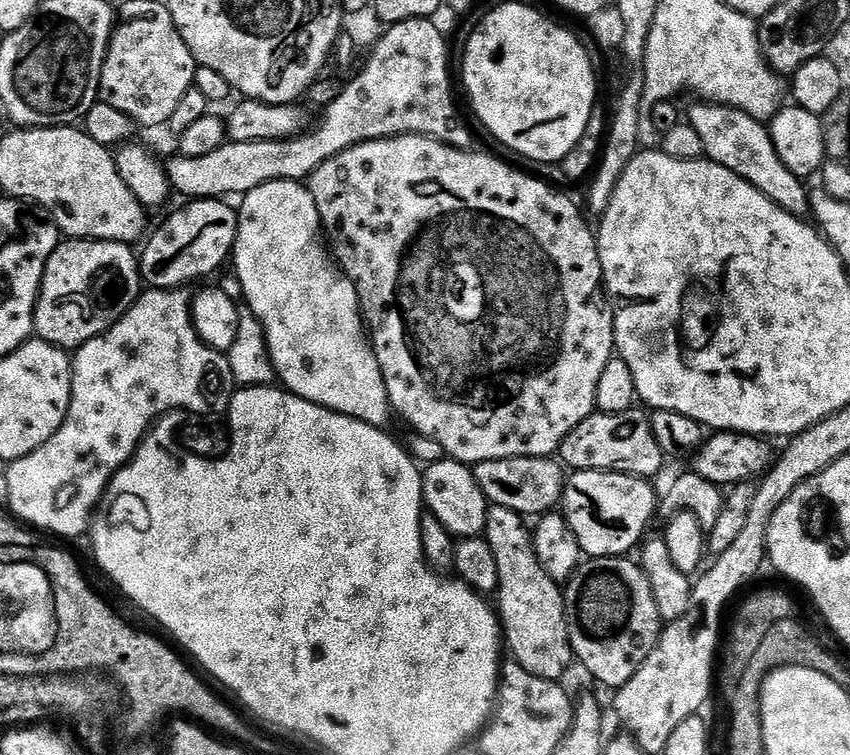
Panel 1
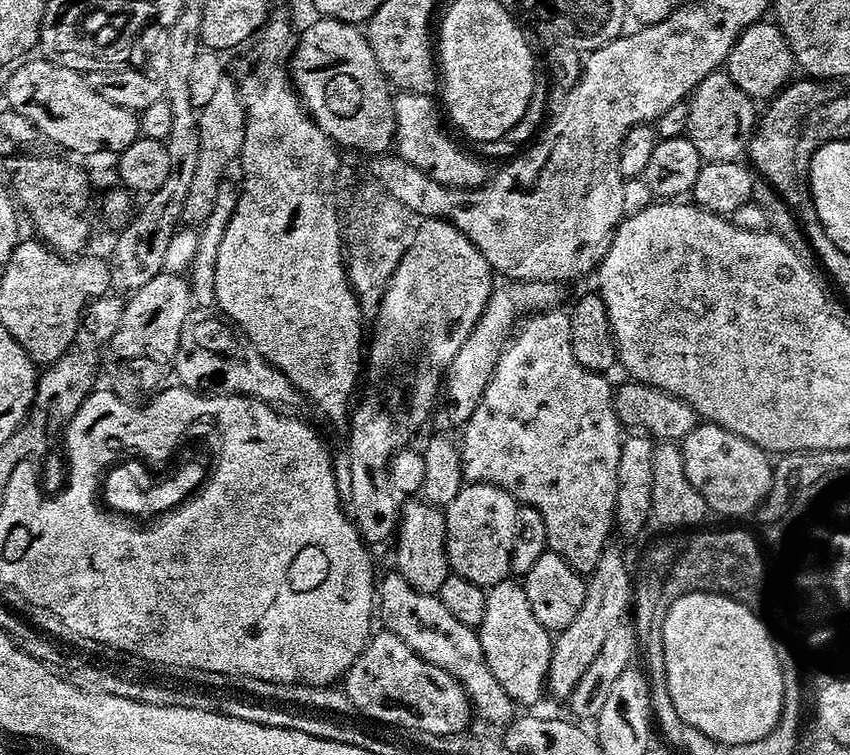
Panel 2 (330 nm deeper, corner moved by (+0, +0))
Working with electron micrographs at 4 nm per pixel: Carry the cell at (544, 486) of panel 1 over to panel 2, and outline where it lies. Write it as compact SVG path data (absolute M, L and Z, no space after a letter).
M469 483L454 498L452 504L447 505L446 519L448 522L448 562L451 571L464 580L474 582L482 589L491 588L509 579L513 575L512 556L515 554L515 546L518 533L522 528L522 511L512 493L505 488L497 488L495 484Z

